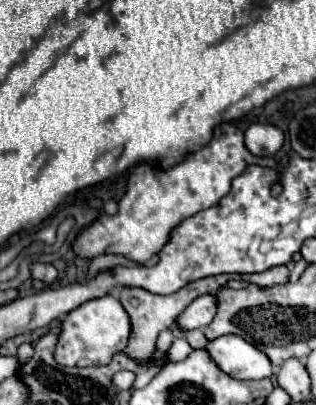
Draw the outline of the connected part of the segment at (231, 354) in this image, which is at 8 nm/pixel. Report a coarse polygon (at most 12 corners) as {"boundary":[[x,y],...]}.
{"boundary":[[219,336],[205,348],[237,380],[271,378],[271,362],[247,340]]}

